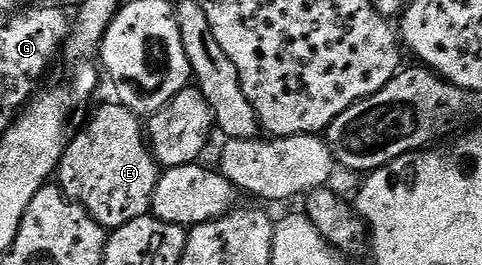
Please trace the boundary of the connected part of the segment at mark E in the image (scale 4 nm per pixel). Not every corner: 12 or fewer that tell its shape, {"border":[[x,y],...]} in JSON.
{"border":[[102,106],[58,170],[106,231],[149,216],[162,172],[141,118]]}

